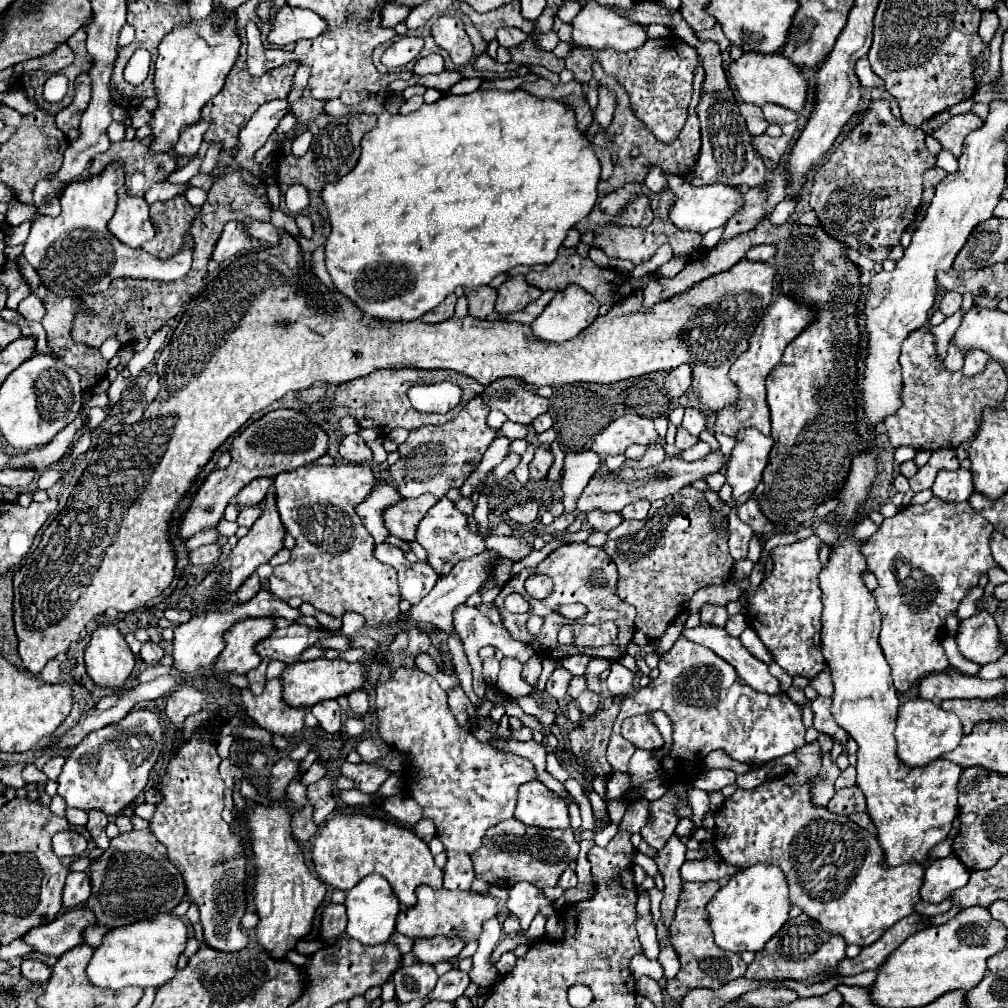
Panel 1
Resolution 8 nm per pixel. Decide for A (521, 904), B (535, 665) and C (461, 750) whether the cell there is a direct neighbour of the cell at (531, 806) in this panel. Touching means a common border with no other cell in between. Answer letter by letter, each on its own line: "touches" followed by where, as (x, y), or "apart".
A: apart
B: apart
C: touches (518, 791)

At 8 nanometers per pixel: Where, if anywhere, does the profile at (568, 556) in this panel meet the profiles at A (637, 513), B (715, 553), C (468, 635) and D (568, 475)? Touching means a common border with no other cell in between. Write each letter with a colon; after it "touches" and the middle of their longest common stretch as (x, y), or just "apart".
A: apart
B: touches (617, 574)
C: touches (514, 637)
D: apart

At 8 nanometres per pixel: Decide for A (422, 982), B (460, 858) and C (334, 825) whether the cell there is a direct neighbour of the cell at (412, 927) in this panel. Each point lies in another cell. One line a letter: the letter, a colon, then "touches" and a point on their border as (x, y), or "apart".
A: apart
B: touches (455, 890)
C: touches (416, 895)

